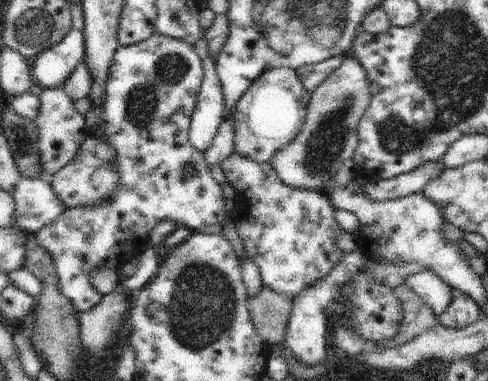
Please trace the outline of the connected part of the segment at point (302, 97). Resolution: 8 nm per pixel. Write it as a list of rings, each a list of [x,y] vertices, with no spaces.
[[[275,67],[256,78],[239,98],[233,113],[233,152],[259,163],[270,163],[273,154],[287,146],[301,132],[310,92],[301,84],[296,70]]]

